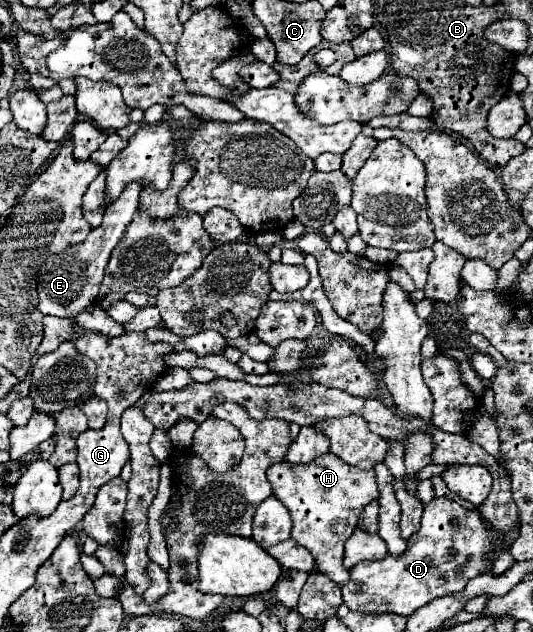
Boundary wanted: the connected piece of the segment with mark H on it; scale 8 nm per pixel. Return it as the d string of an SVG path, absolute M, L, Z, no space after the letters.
M322 454L310 464L284 464L286 466L270 466L268 480L274 496L290 510L292 538L310 550L318 572L334 580L338 586L344 586L344 582L348 582L348 570L342 566L344 542L356 530L362 508L378 498L376 472L356 470L356 466L348 466L334 454Z

